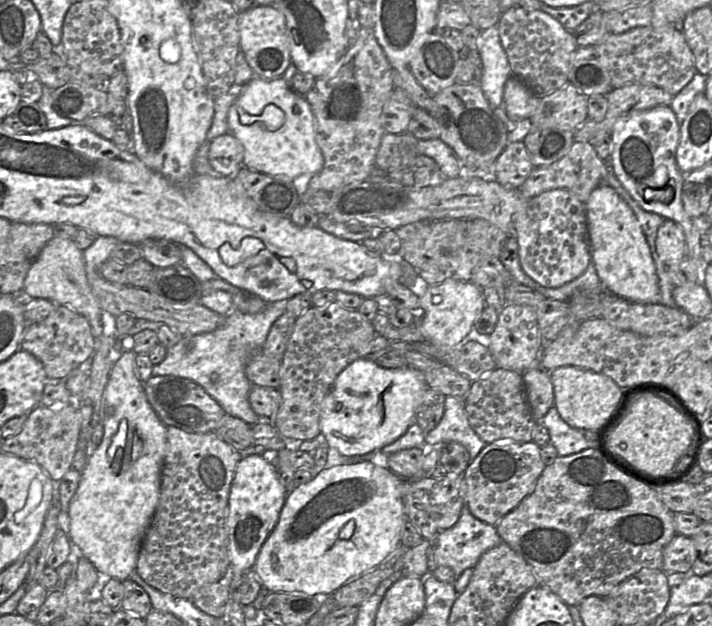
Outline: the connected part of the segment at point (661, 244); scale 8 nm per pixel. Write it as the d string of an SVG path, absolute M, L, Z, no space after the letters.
M666 219L657 230L656 251L665 268L679 263L686 256L686 241L679 224Z

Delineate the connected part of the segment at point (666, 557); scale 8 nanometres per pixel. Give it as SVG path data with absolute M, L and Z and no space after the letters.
M676 534L663 549L662 570L668 575L691 573L695 560L696 549L690 537Z

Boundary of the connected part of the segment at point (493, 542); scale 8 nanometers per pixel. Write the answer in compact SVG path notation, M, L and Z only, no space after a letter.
M464 506L456 524L435 538L434 559L438 567L448 566L458 577L465 569L473 569L486 551L501 543L496 526L480 521Z

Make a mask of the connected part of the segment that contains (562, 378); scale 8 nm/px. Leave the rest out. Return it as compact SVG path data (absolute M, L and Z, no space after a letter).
M574 366L558 367L550 372L554 387L554 406L560 417L578 430L596 431L611 415L620 396L620 388L611 378Z

